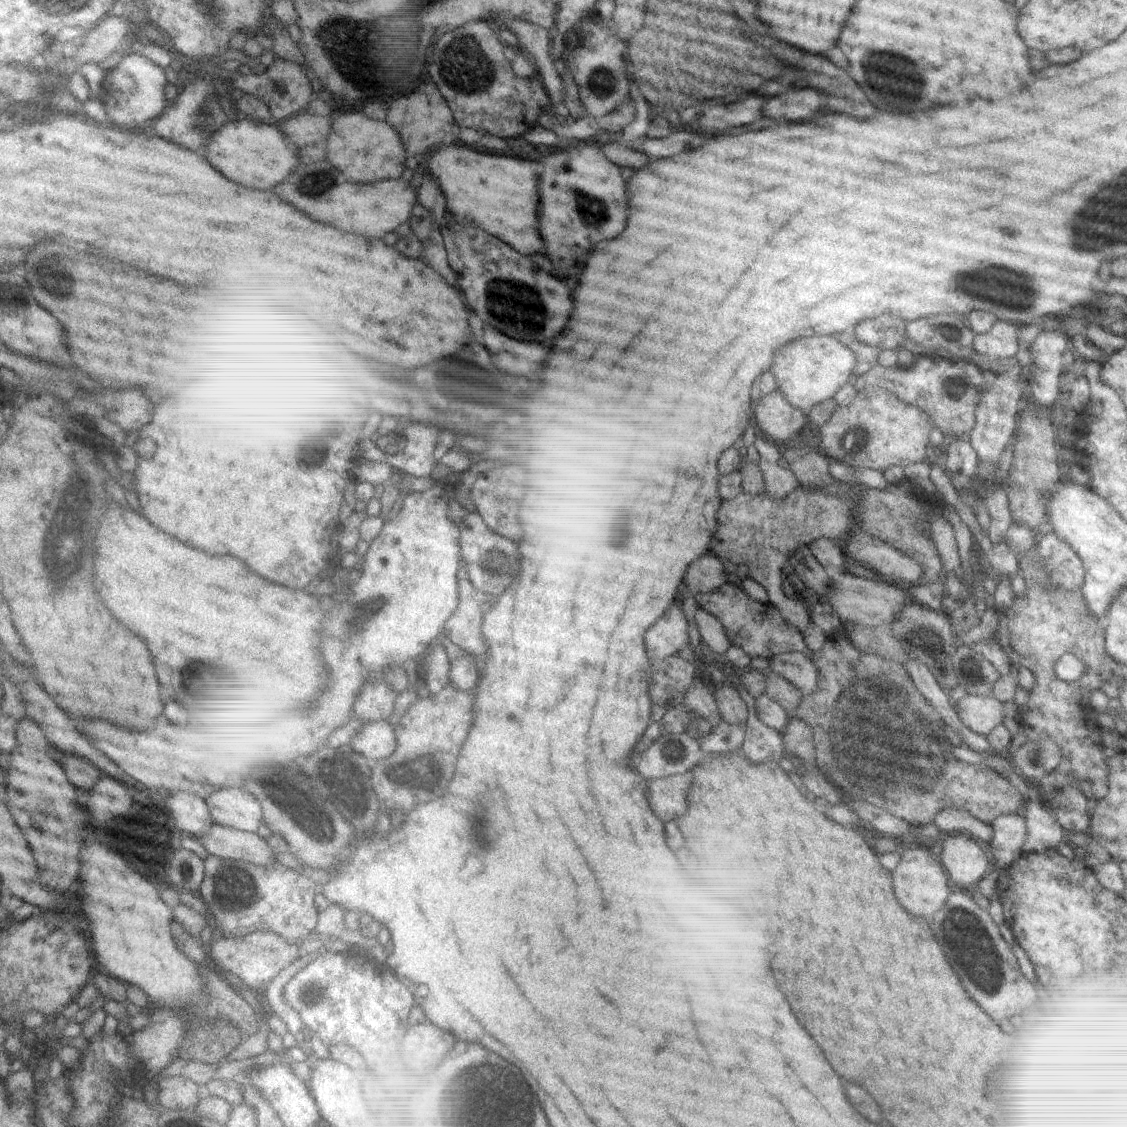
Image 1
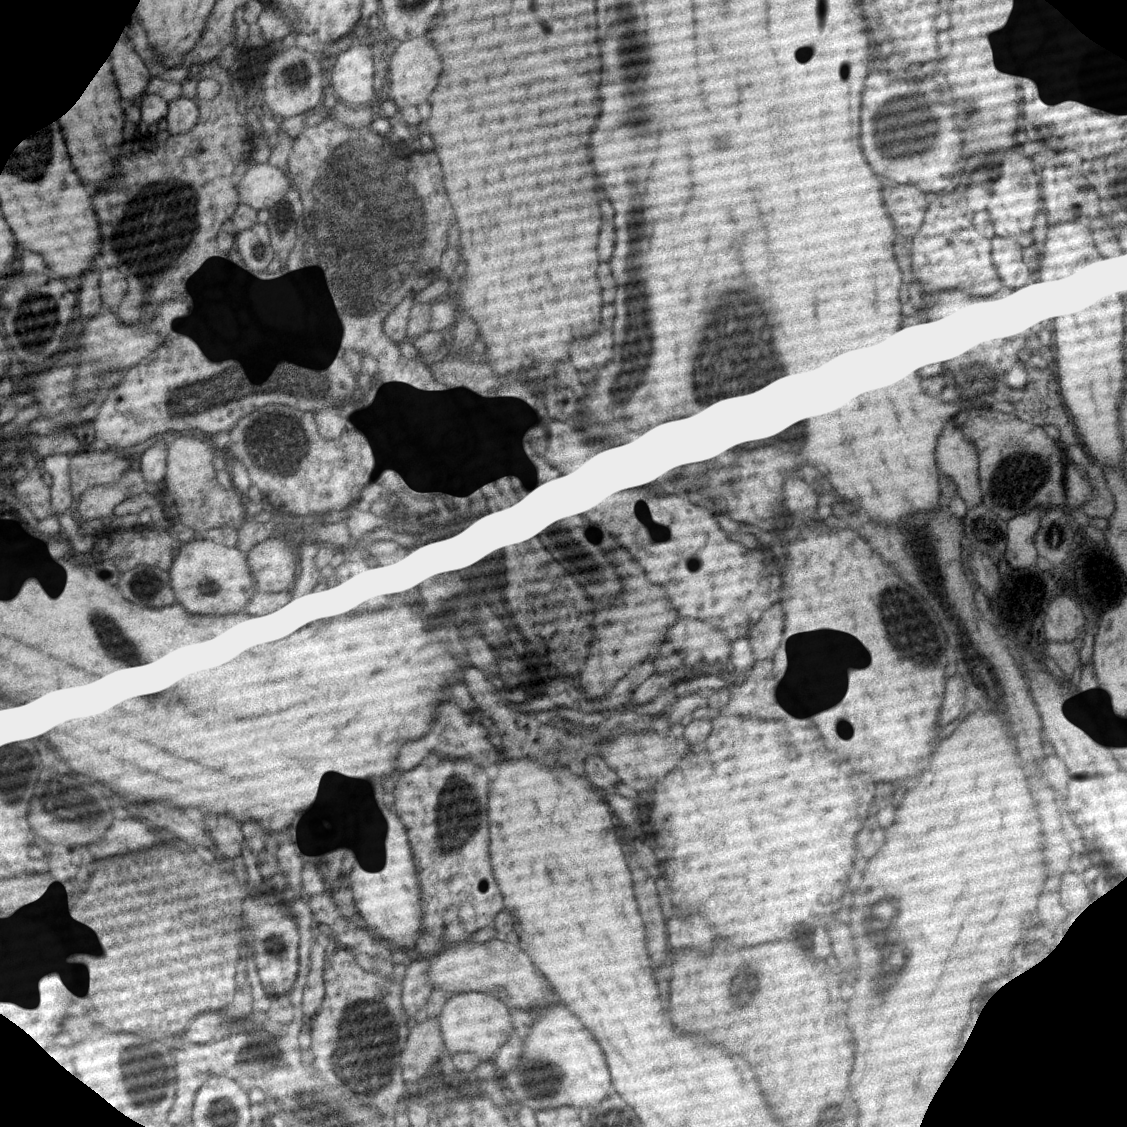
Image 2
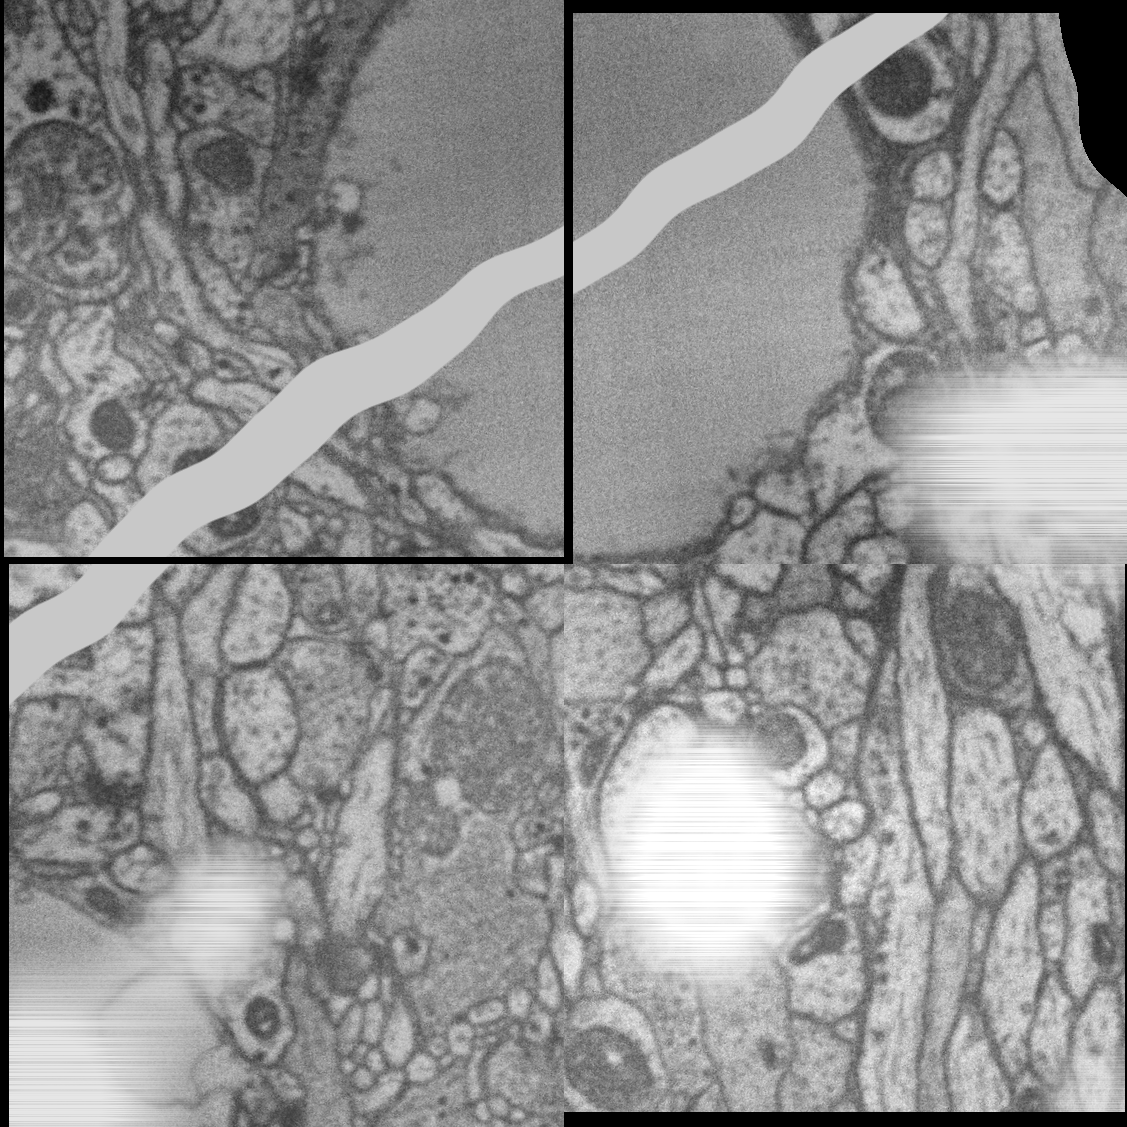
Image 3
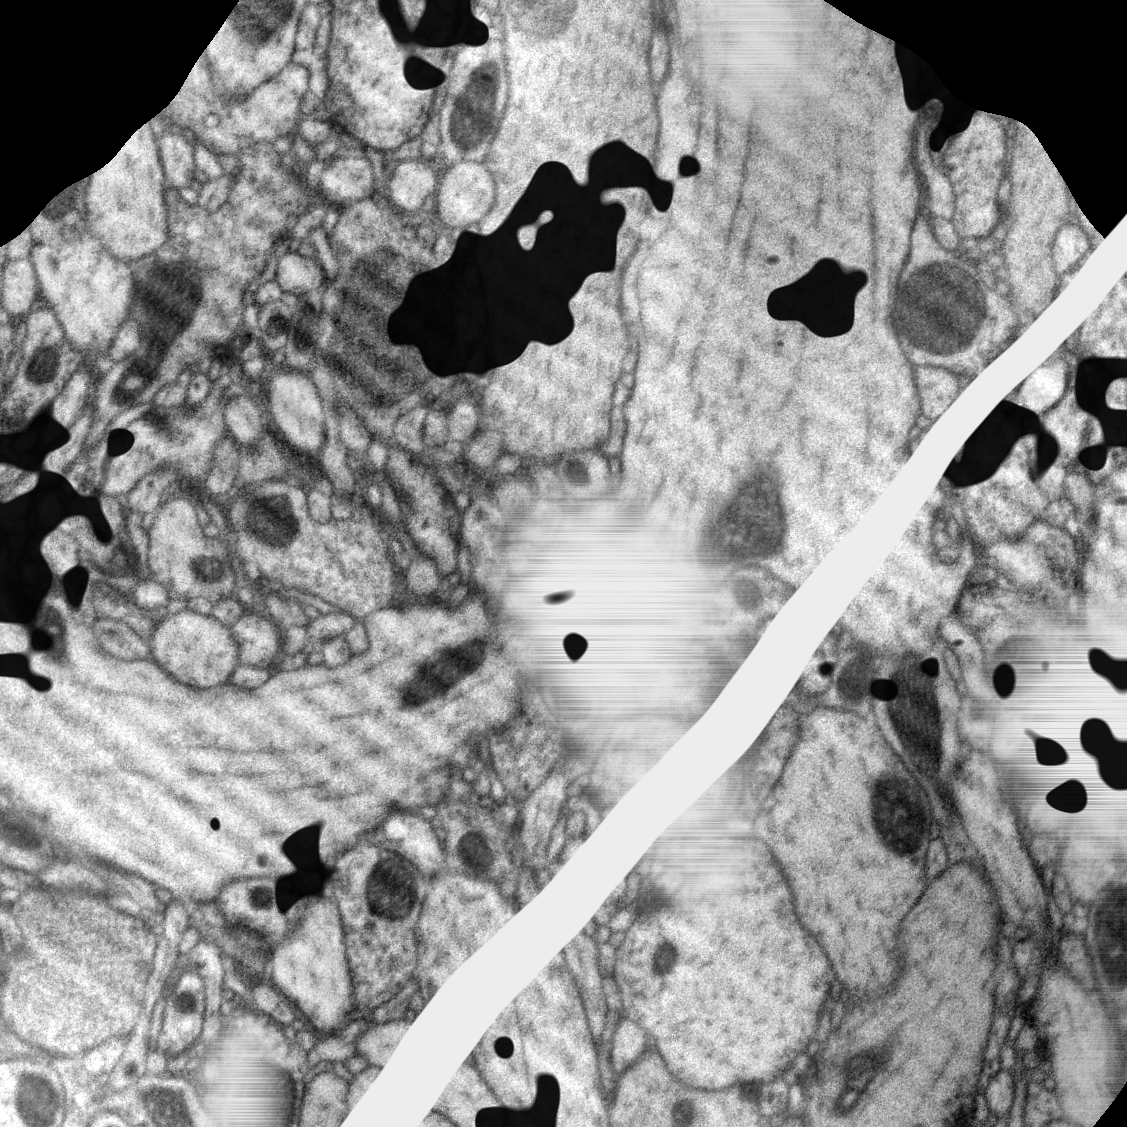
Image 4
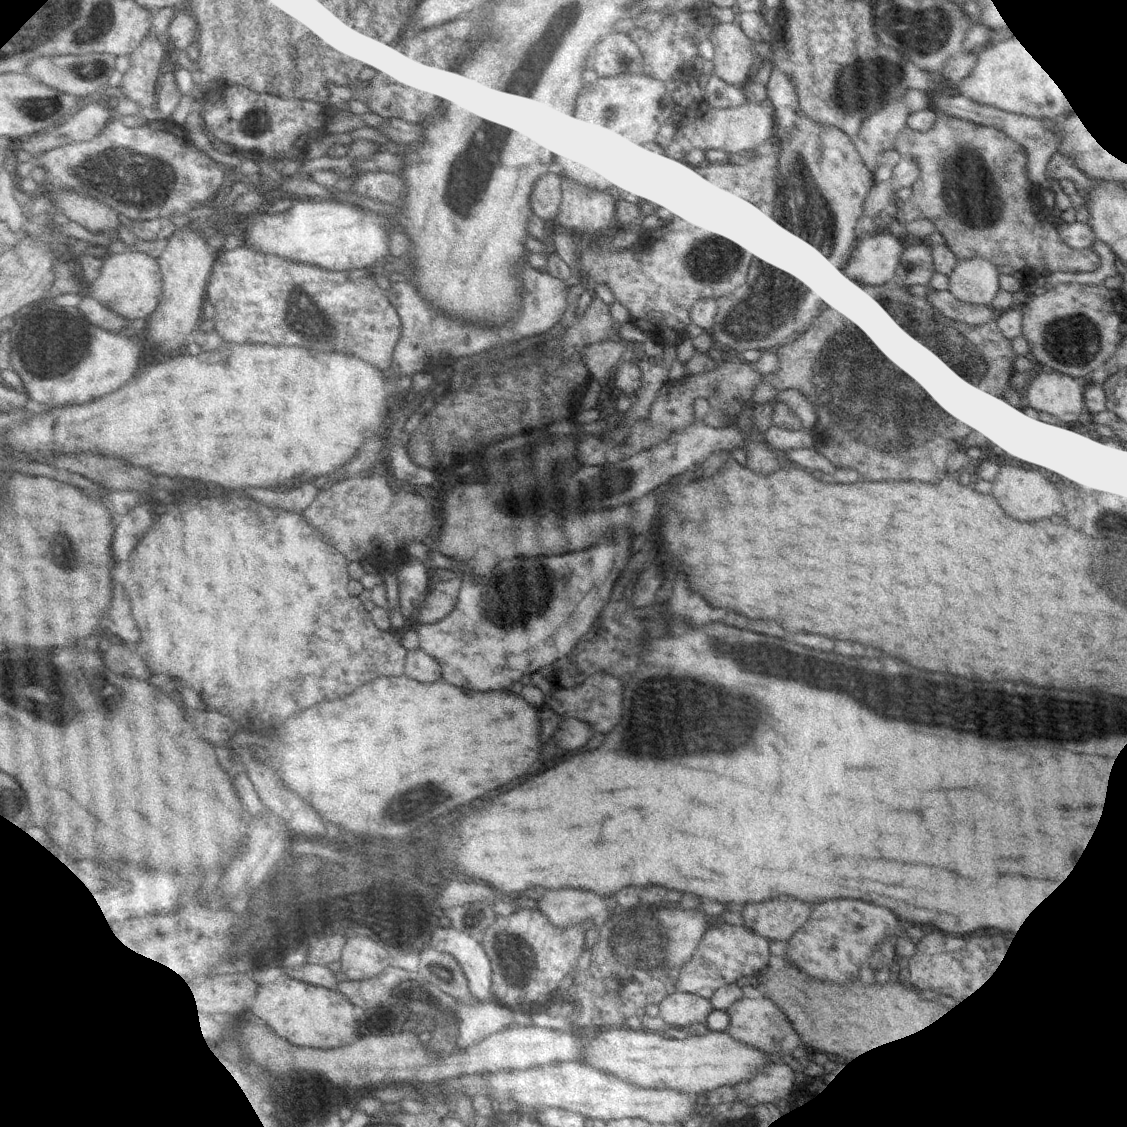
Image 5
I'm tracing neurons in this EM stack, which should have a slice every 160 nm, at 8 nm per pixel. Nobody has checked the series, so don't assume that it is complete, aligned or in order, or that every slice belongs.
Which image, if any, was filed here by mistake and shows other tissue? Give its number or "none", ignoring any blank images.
3

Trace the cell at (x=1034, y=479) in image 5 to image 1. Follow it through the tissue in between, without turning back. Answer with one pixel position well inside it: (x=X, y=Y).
(x=919, y=885)

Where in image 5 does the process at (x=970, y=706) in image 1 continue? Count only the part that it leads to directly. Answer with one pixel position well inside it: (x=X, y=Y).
(x=975, y=282)

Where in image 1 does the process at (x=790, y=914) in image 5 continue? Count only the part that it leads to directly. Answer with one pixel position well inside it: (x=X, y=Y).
(x=422, y=1046)

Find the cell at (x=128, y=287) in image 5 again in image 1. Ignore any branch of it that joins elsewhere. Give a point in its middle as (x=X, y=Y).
(x=368, y=151)

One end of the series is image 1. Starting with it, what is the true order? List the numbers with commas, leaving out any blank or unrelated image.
1, 4, 2, 5

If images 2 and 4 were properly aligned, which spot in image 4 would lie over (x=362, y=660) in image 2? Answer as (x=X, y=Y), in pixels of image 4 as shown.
(x=318, y=731)

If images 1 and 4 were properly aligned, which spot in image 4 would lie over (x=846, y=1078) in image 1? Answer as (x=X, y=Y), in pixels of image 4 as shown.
(x=658, y=103)

